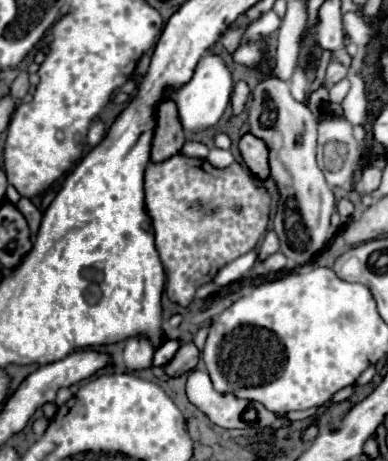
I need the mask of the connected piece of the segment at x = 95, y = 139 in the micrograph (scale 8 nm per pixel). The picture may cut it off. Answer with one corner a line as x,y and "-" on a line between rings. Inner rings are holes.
94,121
92,125
90,125
90,131
88,131
88,145
90,147
94,147
94,145
98,145
100,141
102,141
102,137
104,137
104,123
102,121

